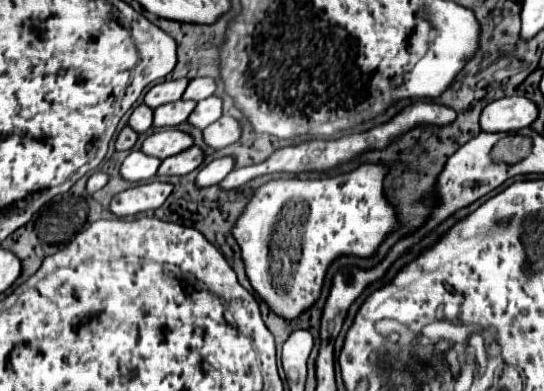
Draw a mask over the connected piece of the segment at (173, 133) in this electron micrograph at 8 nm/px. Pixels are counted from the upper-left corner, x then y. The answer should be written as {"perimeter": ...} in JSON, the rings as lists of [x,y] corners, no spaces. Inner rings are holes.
{"perimeter":[[[161,130],[161,132],[155,132],[145,138],[141,152],[147,156],[165,160],[167,156],[175,156],[191,146],[193,146],[193,140],[189,134],[179,132],[179,130]]]}

